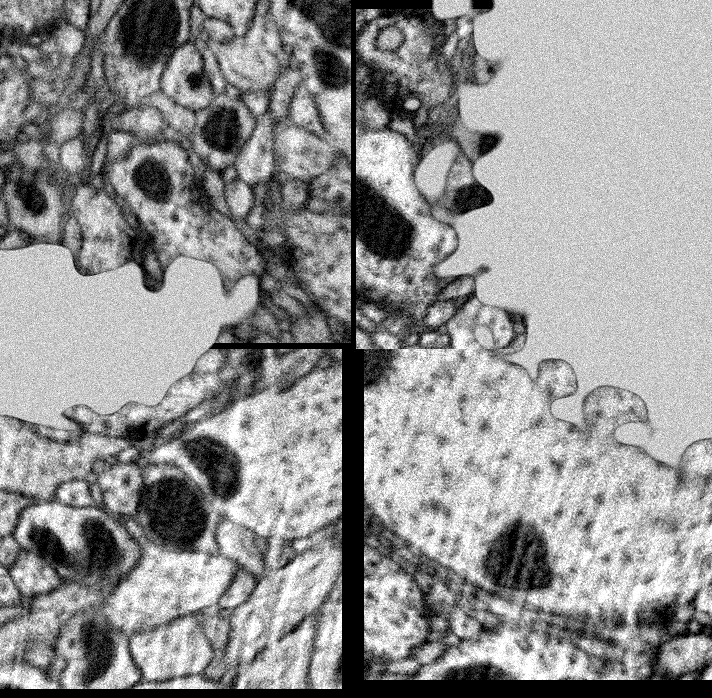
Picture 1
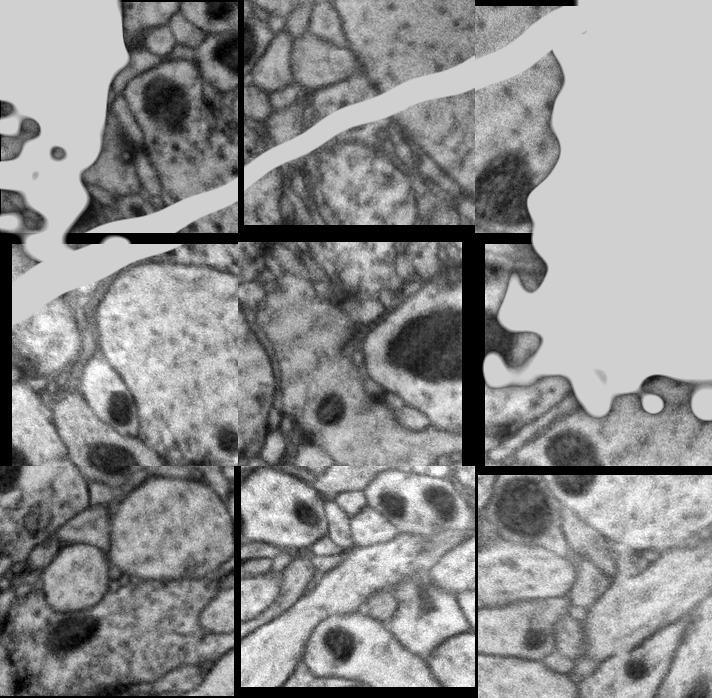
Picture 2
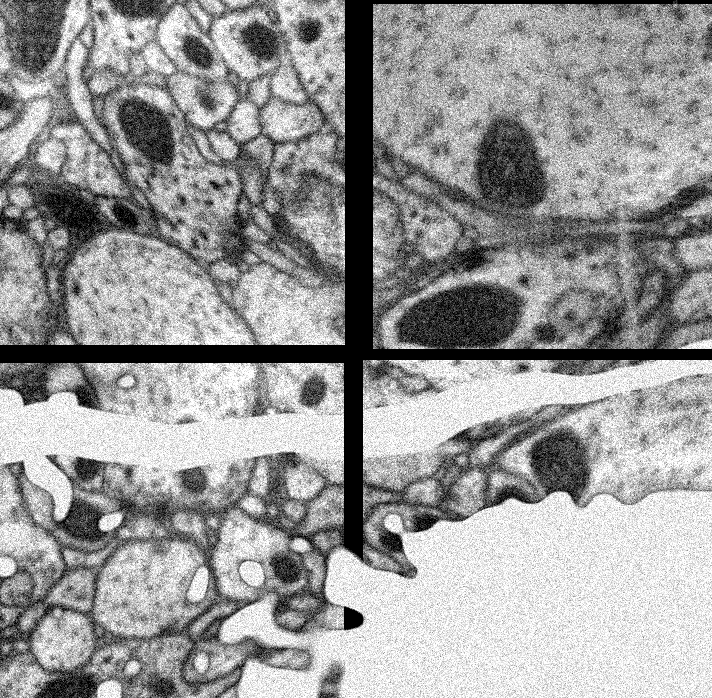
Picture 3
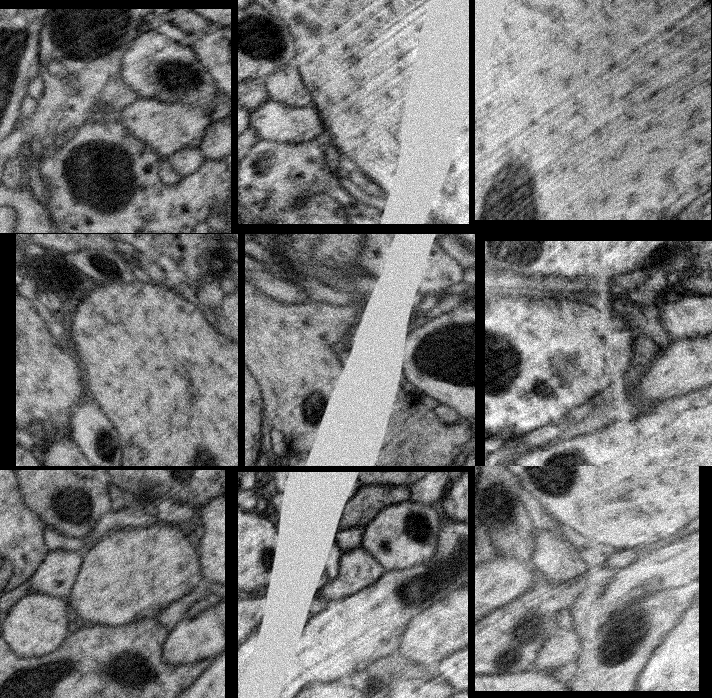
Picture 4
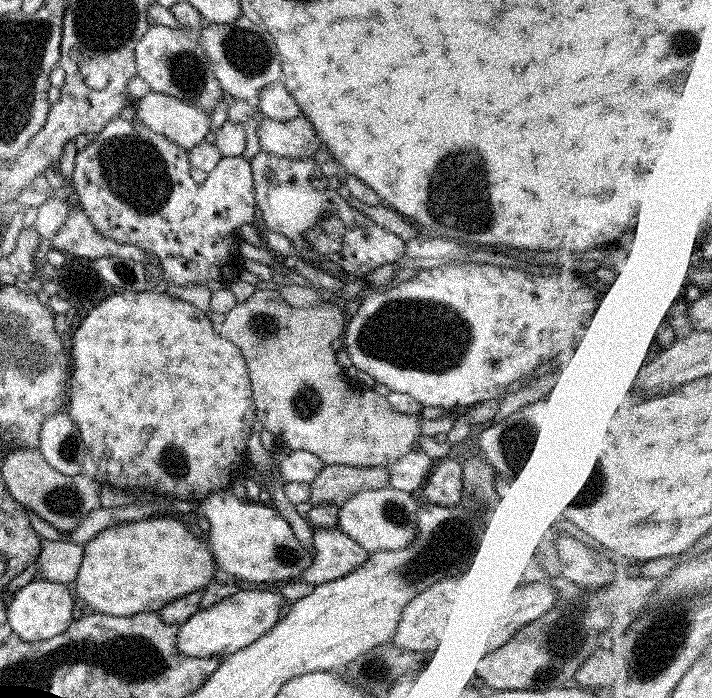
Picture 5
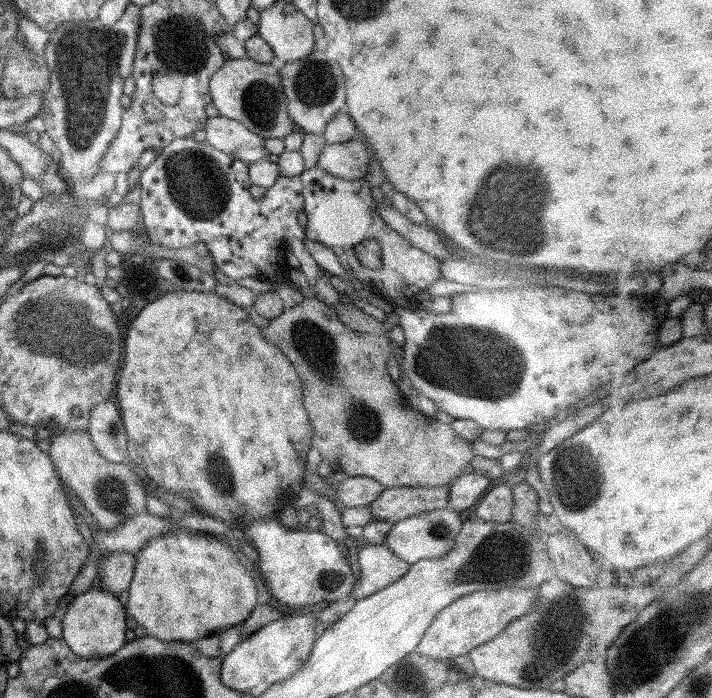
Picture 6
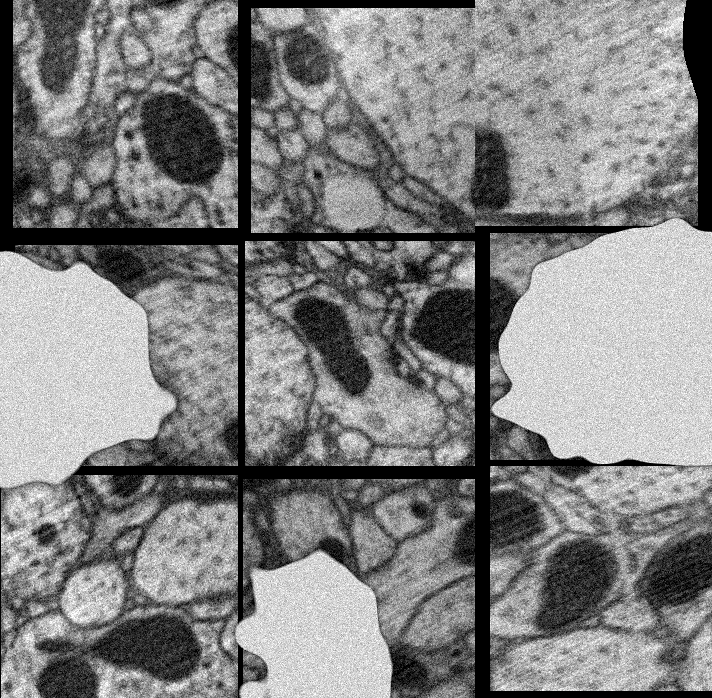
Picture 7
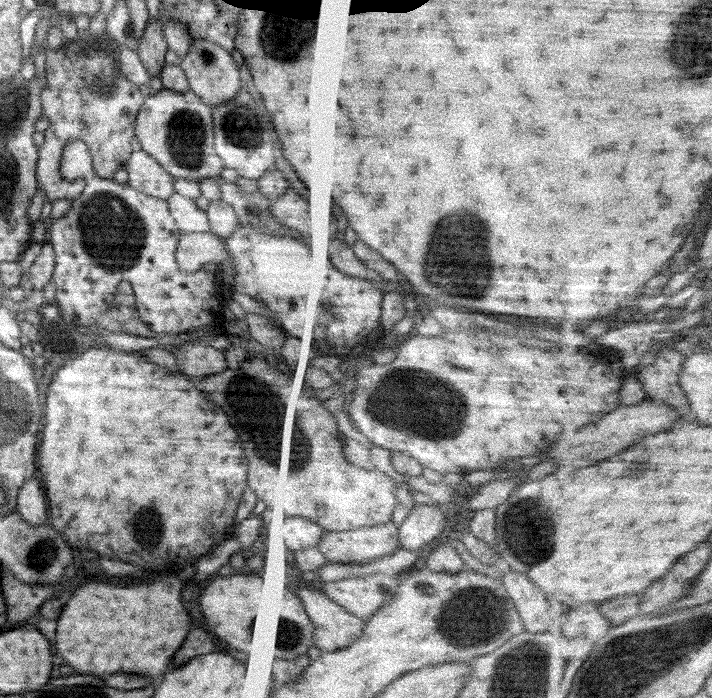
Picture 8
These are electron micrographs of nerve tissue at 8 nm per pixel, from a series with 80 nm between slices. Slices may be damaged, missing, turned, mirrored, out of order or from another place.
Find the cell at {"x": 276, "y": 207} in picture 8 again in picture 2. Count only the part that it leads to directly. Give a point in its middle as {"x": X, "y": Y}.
{"x": 319, "y": 64}

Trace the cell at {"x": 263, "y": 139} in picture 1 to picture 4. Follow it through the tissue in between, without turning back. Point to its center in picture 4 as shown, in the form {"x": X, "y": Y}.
{"x": 223, "y": 139}

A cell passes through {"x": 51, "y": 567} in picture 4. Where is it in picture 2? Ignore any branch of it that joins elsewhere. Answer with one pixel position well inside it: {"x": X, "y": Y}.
{"x": 93, "y": 525}

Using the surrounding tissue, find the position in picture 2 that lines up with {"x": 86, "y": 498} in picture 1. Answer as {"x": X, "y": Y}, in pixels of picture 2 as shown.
{"x": 437, "y": 470}

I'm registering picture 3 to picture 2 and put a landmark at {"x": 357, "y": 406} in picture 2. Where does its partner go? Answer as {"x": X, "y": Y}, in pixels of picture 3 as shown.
{"x": 336, "y": 385}

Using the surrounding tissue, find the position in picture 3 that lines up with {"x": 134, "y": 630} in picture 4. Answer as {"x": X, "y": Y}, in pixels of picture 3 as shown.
{"x": 161, "y": 646}

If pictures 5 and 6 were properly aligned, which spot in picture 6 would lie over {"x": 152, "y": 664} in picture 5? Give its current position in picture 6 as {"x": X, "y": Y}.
{"x": 194, "y": 692}

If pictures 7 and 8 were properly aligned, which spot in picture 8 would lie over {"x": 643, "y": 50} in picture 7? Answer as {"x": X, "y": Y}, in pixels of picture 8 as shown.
{"x": 651, "y": 138}

